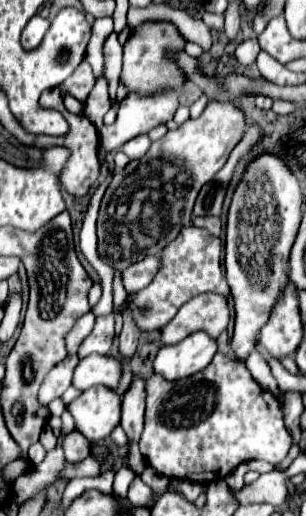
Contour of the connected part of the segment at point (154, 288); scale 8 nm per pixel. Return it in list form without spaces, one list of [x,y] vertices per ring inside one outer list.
[[[184,227],[180,235],[166,245],[160,253],[160,269],[154,275],[154,281],[124,299],[124,303],[118,307],[120,313],[126,309],[132,313],[132,319],[140,331],[158,331],[162,329],[176,313],[178,309],[192,297],[202,293],[218,293],[230,299],[230,289],[226,283],[226,277],[220,267],[220,255],[222,255],[222,241],[214,235],[210,235],[206,229],[198,227]]]

